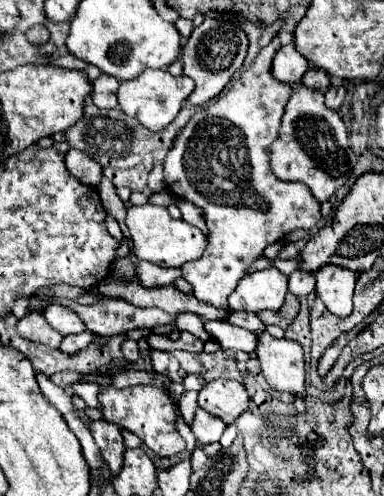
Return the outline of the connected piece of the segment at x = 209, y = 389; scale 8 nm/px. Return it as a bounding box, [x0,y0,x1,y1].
[199,380,249,424]

